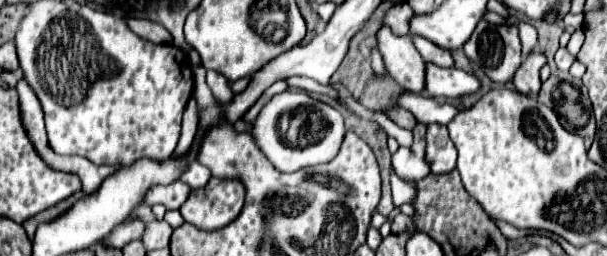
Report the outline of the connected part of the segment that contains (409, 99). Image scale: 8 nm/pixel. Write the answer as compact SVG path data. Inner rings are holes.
M406 92L397 98L397 104L403 106L406 110L413 112L415 118L423 124L449 124L461 110L443 102L443 100L433 100L425 98L415 93Z

